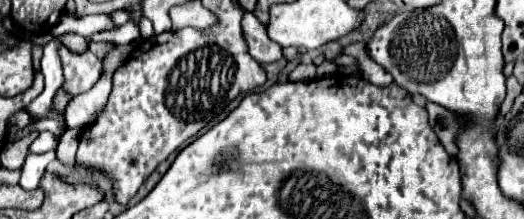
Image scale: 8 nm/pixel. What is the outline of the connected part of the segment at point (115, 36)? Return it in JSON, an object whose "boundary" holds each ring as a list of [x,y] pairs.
{"boundary":[[[128,21],[126,25],[122,25],[122,27],[116,27],[116,29],[112,29],[112,31],[104,31],[104,33],[96,33],[96,35],[92,35],[90,37],[90,41],[108,41],[108,43],[118,43],[118,45],[128,45],[128,43],[132,43],[136,37],[140,35],[140,31],[134,31],[134,25]]]}

